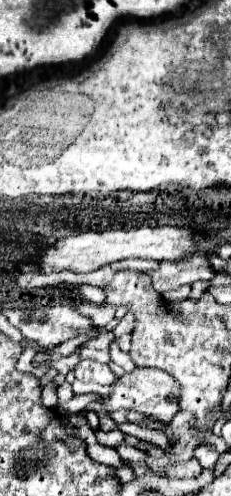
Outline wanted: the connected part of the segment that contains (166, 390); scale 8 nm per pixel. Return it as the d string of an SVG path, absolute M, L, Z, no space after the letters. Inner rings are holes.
M134 368L132 372L126 372L112 384L112 394L102 396L100 406L104 410L136 410L168 424L172 416L178 412L178 382L174 382L170 374L158 368Z

